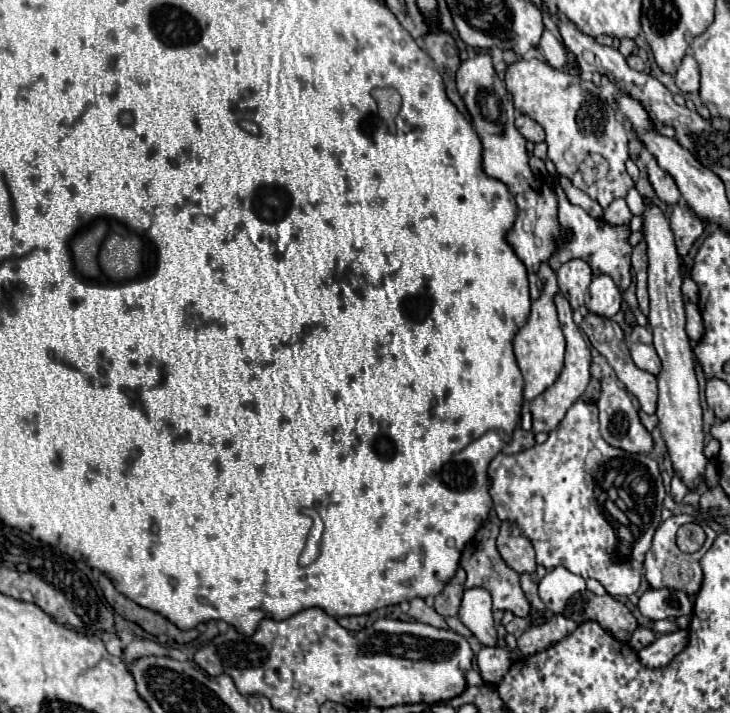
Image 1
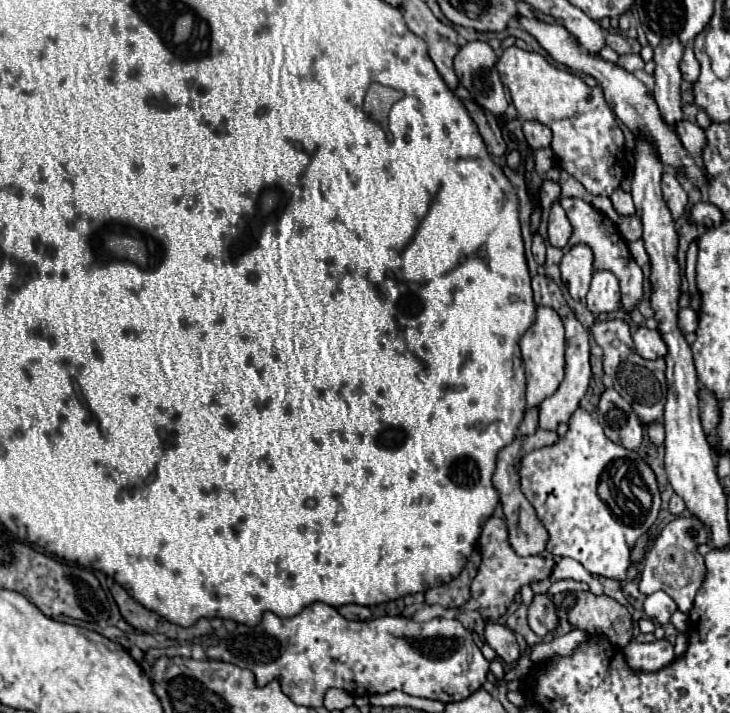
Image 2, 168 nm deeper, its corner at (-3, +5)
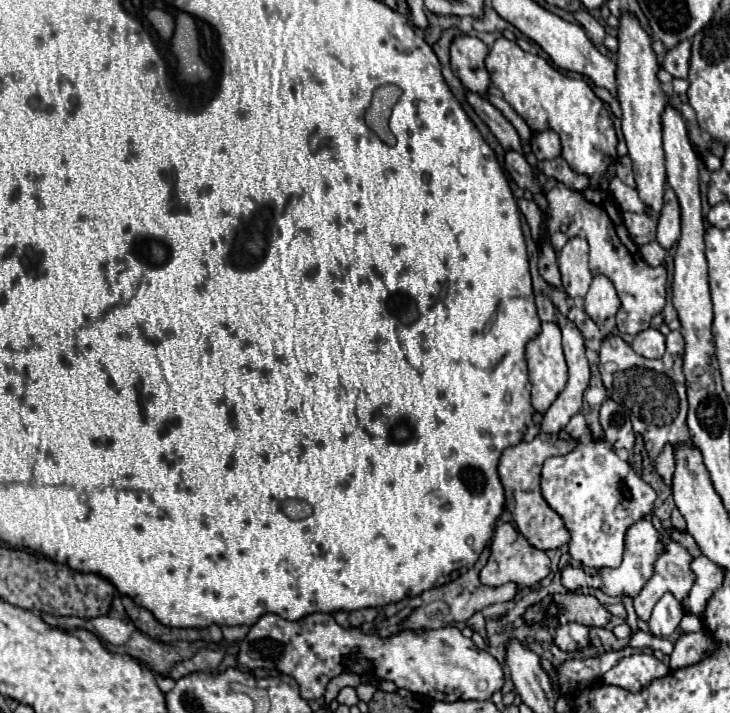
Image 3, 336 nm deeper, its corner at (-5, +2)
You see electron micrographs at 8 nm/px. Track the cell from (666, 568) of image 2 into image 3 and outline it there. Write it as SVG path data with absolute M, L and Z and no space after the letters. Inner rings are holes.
M666 540L666 550L664 554L658 556L652 578L642 588L642 592L634 598L634 610L640 620L644 622L650 620L652 608L664 592L672 592L678 600L684 600L694 580L690 562L692 556L686 552L686 548L682 548L672 540Z

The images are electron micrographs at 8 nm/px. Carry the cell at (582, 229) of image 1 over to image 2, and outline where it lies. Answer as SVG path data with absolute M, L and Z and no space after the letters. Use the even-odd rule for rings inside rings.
M544 179L542 183L542 191L540 191L540 205L544 209L542 213L542 223L538 227L538 233L542 235L542 239L546 241L546 247L548 247L548 255L546 255L546 265L552 265L552 263L560 263L560 259L564 257L564 253L568 253L574 245L588 245L594 253L594 269L606 269L606 271L612 271L618 281L620 281L620 289L622 289L622 307L624 309L632 309L638 305L638 301L642 299L642 281L644 281L644 275L642 275L642 269L636 265L636 261L632 259L630 251L628 251L628 245L626 241L622 239L618 227L600 211L596 211L592 205L588 205L586 201L582 199L568 199L568 197L562 197L560 195L560 183L556 181L550 181L550 179ZM554 203L560 203L562 209L566 211L566 217L568 221L572 223L572 237L568 241L568 245L564 249L556 249L548 243L548 233L546 233L546 227L548 227L548 213L552 209Z

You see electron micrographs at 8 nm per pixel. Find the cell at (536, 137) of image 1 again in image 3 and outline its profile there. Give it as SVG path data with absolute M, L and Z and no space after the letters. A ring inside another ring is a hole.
M552 130L540 132L536 138L532 138L532 152L538 160L554 160L556 156L560 156L562 146L558 134Z

